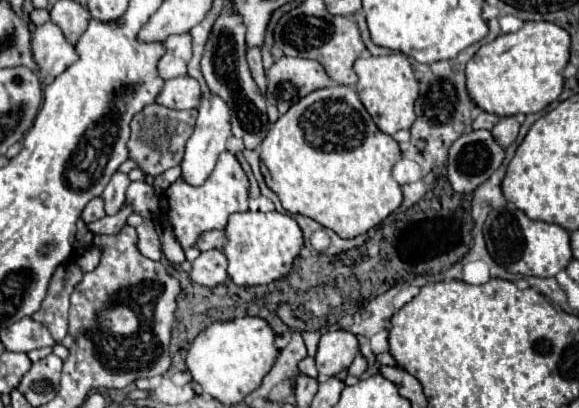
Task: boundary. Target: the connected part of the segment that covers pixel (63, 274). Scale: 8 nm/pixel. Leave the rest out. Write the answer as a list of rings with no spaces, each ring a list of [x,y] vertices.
[[[74,260],[62,262],[48,286],[48,294],[40,306],[40,310],[32,316],[34,320],[48,326],[52,338],[60,344],[68,332],[68,306],[70,294],[74,286],[82,280],[82,270],[74,264]]]

